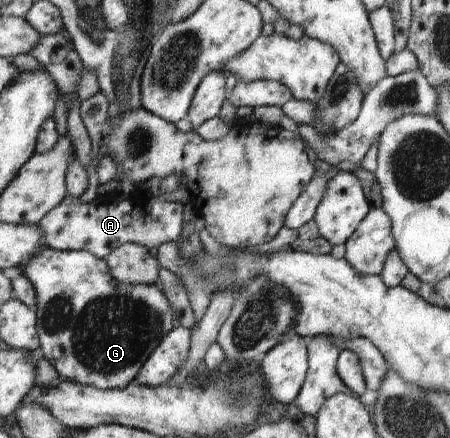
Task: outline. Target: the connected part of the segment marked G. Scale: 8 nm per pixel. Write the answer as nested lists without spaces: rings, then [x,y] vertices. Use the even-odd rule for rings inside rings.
[[[47,246],[42,248],[42,251],[36,257],[33,256],[28,260],[28,263],[23,266],[25,275],[33,284],[37,297],[37,332],[40,337],[41,354],[56,370],[59,378],[75,381],[79,384],[89,385],[98,389],[124,389],[129,383],[134,382],[143,363],[151,356],[151,353],[159,346],[161,339],[173,329],[173,319],[177,318],[176,313],[171,309],[167,297],[163,290],[158,285],[128,285],[123,286],[116,279],[108,268],[105,259],[93,256],[93,253],[87,251],[58,251],[49,249]]]

